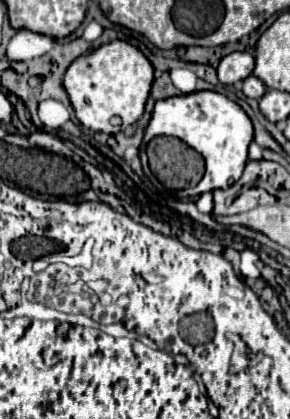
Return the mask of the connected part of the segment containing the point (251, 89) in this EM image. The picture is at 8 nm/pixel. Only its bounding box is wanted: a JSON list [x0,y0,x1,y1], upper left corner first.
[241,75,267,99]

